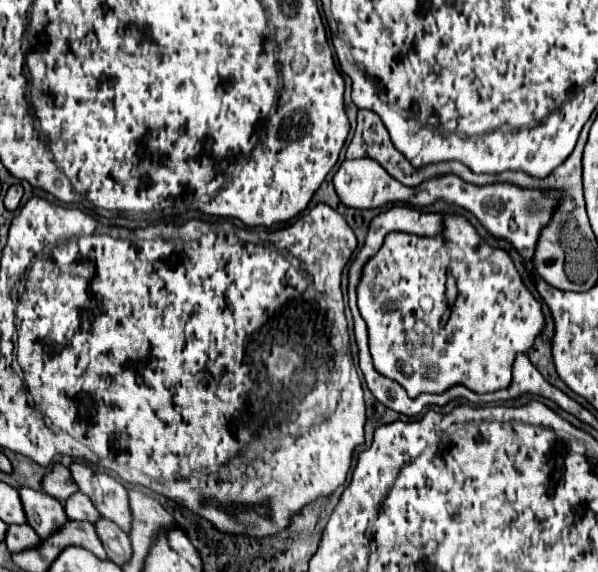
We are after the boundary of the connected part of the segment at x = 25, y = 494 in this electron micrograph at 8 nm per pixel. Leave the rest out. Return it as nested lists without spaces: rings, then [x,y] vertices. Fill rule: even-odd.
[[[18,488],[22,506],[24,506],[24,514],[26,514],[26,522],[32,524],[32,528],[36,528],[36,532],[40,532],[40,536],[48,536],[52,534],[56,528],[60,528],[68,518],[64,514],[64,506],[48,496],[42,490],[32,490],[32,488]]]

